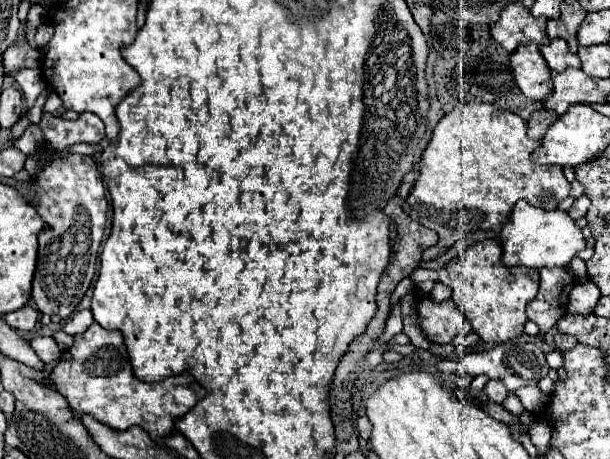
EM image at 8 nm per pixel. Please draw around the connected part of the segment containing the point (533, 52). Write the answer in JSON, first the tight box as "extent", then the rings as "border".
{"extent":[511,43,551,103],"border":[[[535,43],[511,53],[511,69],[515,83],[525,97],[543,103],[551,95],[551,71]]]}

